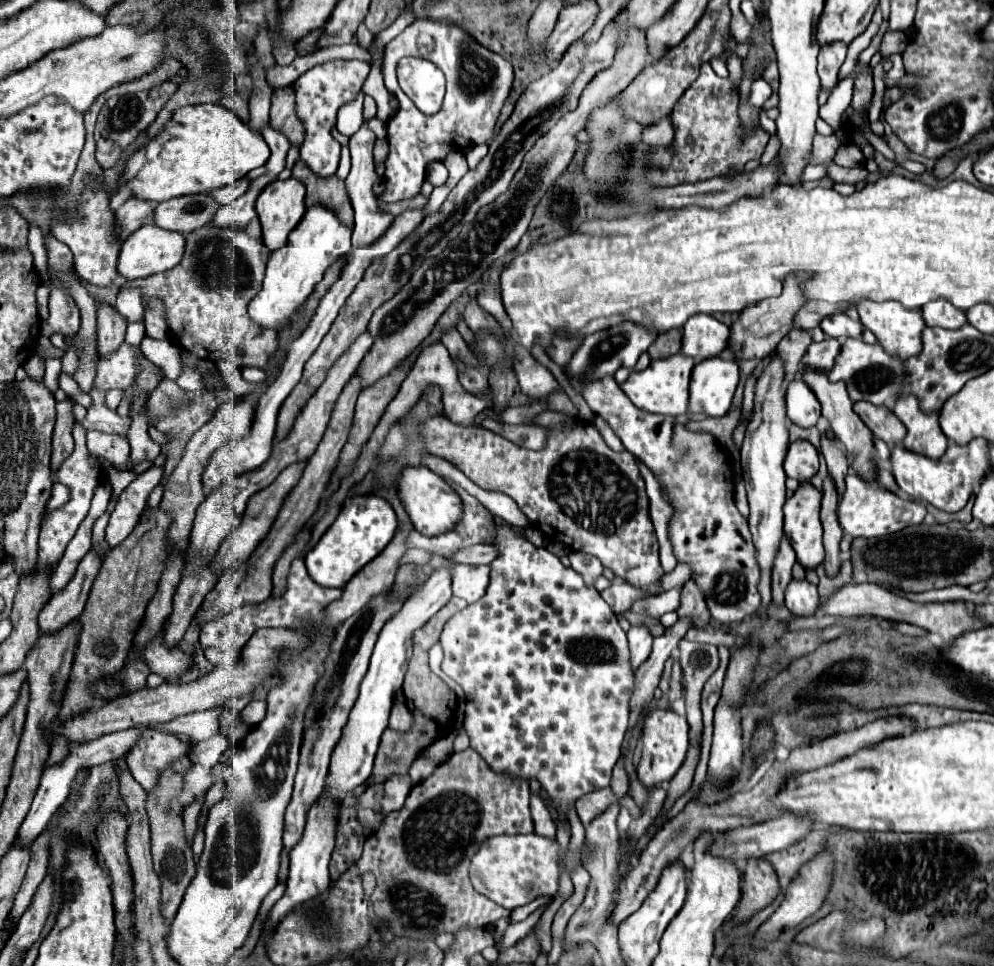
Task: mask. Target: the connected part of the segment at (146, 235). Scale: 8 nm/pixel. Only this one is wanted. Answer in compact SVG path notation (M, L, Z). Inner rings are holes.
M145 224L137 232L133 232L123 244L121 244L121 254L117 260L117 270L125 280L137 280L137 278L147 278L157 272L171 270L177 266L183 258L185 250L185 238L183 234L161 230L155 224Z

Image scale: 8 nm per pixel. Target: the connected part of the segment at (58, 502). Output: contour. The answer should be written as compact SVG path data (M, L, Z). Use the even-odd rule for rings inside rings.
M55 482L53 492L51 492L51 498L49 498L49 502L47 502L47 510L53 510L53 508L63 506L67 500L69 500L69 490L67 490L63 484Z

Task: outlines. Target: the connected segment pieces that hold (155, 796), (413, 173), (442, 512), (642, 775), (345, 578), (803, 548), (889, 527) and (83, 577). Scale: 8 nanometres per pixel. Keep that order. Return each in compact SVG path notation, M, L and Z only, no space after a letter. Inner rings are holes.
M181 756L179 760L175 760L171 766L167 766L157 780L157 786L153 792L147 792L147 800L145 800L145 808L147 808L147 816L151 820L151 852L153 852L153 866L155 872L161 878L161 916L167 920L173 920L183 894L189 886L189 882L195 876L195 862L193 862L193 852L185 842L185 832L183 832L183 820L181 816L169 814L169 802L181 792L183 786L183 774L185 770L191 766L191 760L187 756Z
M423 18L415 20L385 46L383 76L387 90L399 100L399 110L387 120L387 140L391 150L385 160L385 190L379 194L381 202L391 204L417 196L423 184L425 168L431 162L443 162L451 150L459 150L459 136L473 144L487 144L493 138L497 118L511 92L513 66L503 56L483 48L455 22ZM403 56L427 58L445 72L447 94L443 108L437 114L427 116L419 112L397 84L395 66Z
M409 466L399 472L397 476L397 496L413 524L413 528L425 536L439 536L453 528L461 514L461 498L455 494L455 490L437 476L435 472L427 470L425 466Z
M653 710L645 716L643 724L643 752L637 764L637 778L643 782L645 788L655 788L663 782L669 782L675 772L681 768L685 754L689 750L689 724L685 716L675 714L673 710Z
M371 494L347 498L337 520L305 554L305 566L309 570L309 576L325 588L345 588L345 584L391 542L395 530L397 516L387 500Z
M803 482L799 490L785 502L785 536L797 554L797 562L805 570L815 570L823 562L823 528L819 522L821 492L809 482Z
M845 476L845 492L837 504L837 520L843 532L851 534L851 538L877 538L887 536L897 530L903 530L911 524L921 524L925 518L925 506L901 500L897 494L881 488L877 482L861 482L859 476Z
M91 550L81 560L67 588L55 592L51 600L45 604L45 610L41 610L41 618L37 620L41 634L53 634L53 630L59 630L61 626L65 626L65 622L73 622L73 618L81 616L89 590L93 586L93 580L99 574L99 568L101 568L101 562Z

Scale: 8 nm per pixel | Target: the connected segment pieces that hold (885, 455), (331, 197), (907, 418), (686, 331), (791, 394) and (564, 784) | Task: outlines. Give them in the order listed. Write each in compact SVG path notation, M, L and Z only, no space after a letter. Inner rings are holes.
M875 438L875 450L877 450L879 462L881 462L883 466L889 466L889 458L891 458L891 450L889 450L889 446L887 446L883 440Z
M303 162L293 166L293 178L297 178L305 188L305 204L309 206L325 206L345 222L345 226L353 226L353 208L349 202L349 196L345 192L345 182L341 182L337 176L333 178L319 178L313 174Z
M915 396L899 398L893 412L907 428L903 446L909 448L909 452L915 452L927 458L943 456L949 442L939 426L939 412L929 412L929 414L921 412Z
M695 314L683 326L681 352L691 358L713 358L729 346L729 326L707 314Z
M801 378L789 382L785 400L787 400L787 418L793 424L801 428L811 428L817 424L821 416L821 406L817 404L817 398L811 392L811 388Z
M509 524L507 526L495 526L491 542L497 546L497 550L501 550L501 554L497 554L497 558L489 564L491 566L491 580L489 580L487 592L479 602L469 604L465 610L457 612L445 624L445 628L441 632L441 640L439 640L441 646L443 646L443 652L445 652L445 658L441 662L441 670L447 676L451 676L463 688L463 692L467 696L463 726L467 730L471 748L477 754L481 754L481 758L497 774L507 772L509 776L517 776L517 778L527 780L527 782L531 778L539 780L541 788L547 792L547 796L553 800L553 804L557 806L557 810L565 818L565 824L567 824L567 830L569 830L569 822L567 822L569 808L583 794L607 788L609 782L611 782L611 770L619 760L619 748L621 748L621 742L623 742L623 736L625 736L625 730L627 730L627 722L629 722L629 698L633 694L633 680L635 680L635 672L629 666L627 634L621 630L613 610L601 598L601 594L595 588L587 588L583 578L573 568L565 568L555 554L551 554L545 548L533 546L523 536L515 534Z

